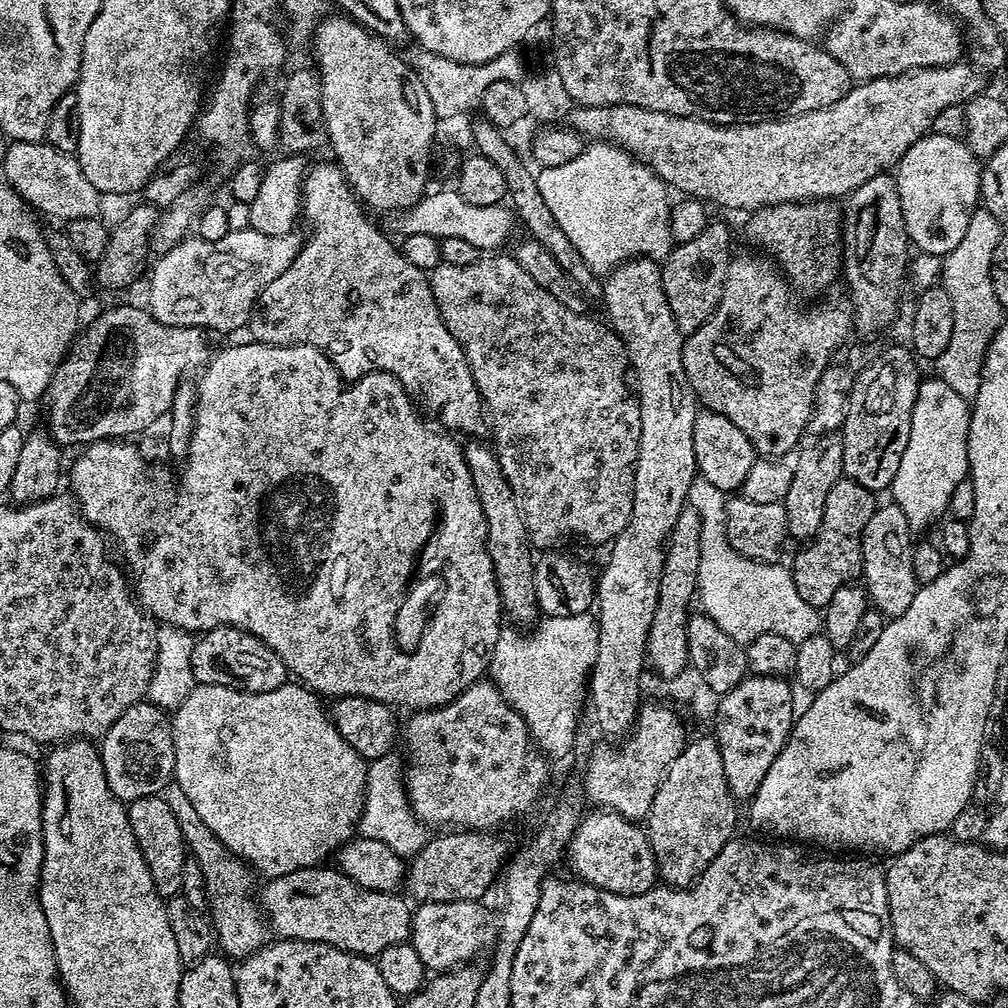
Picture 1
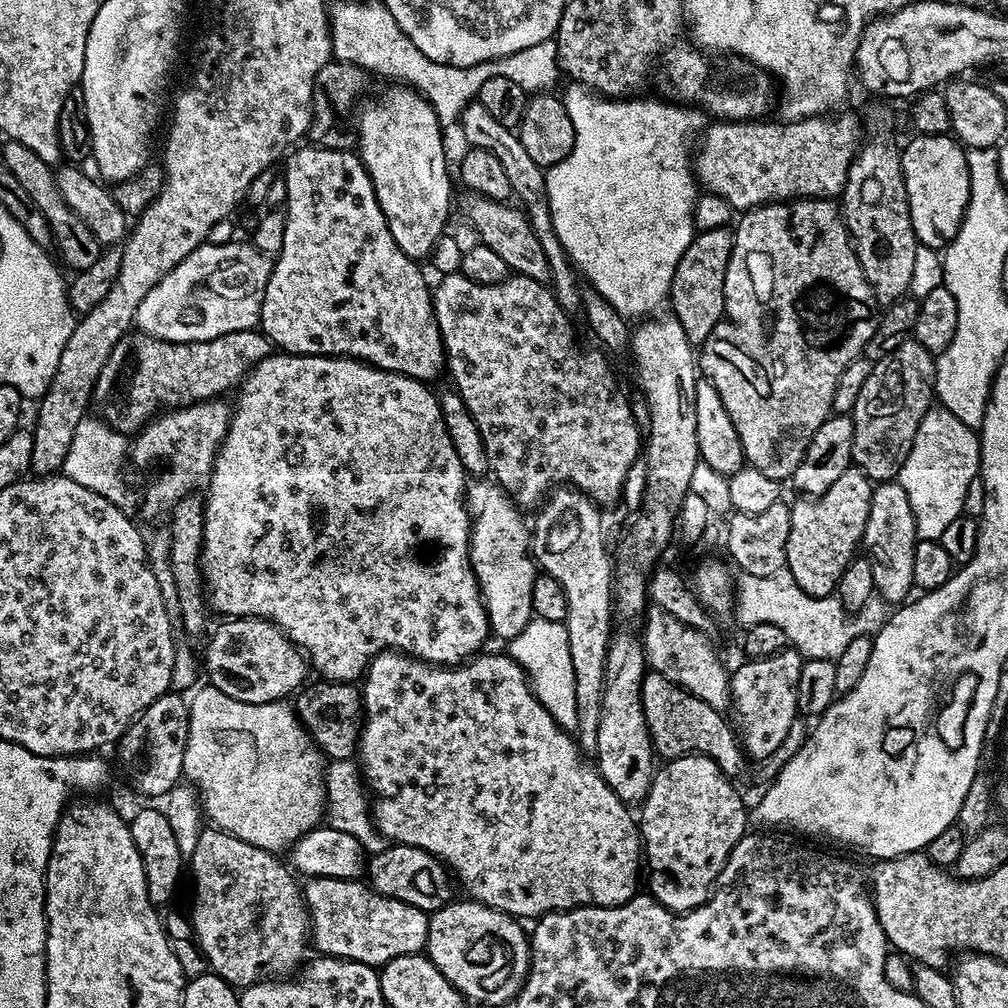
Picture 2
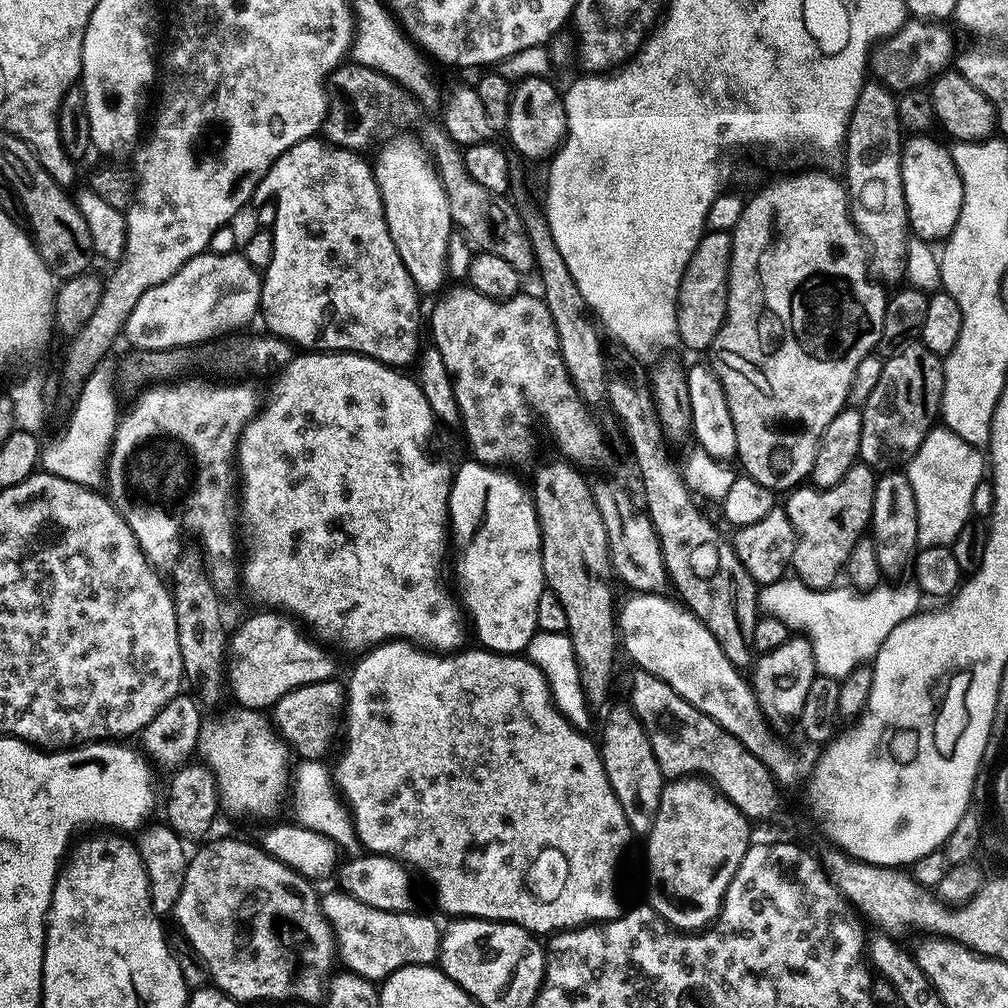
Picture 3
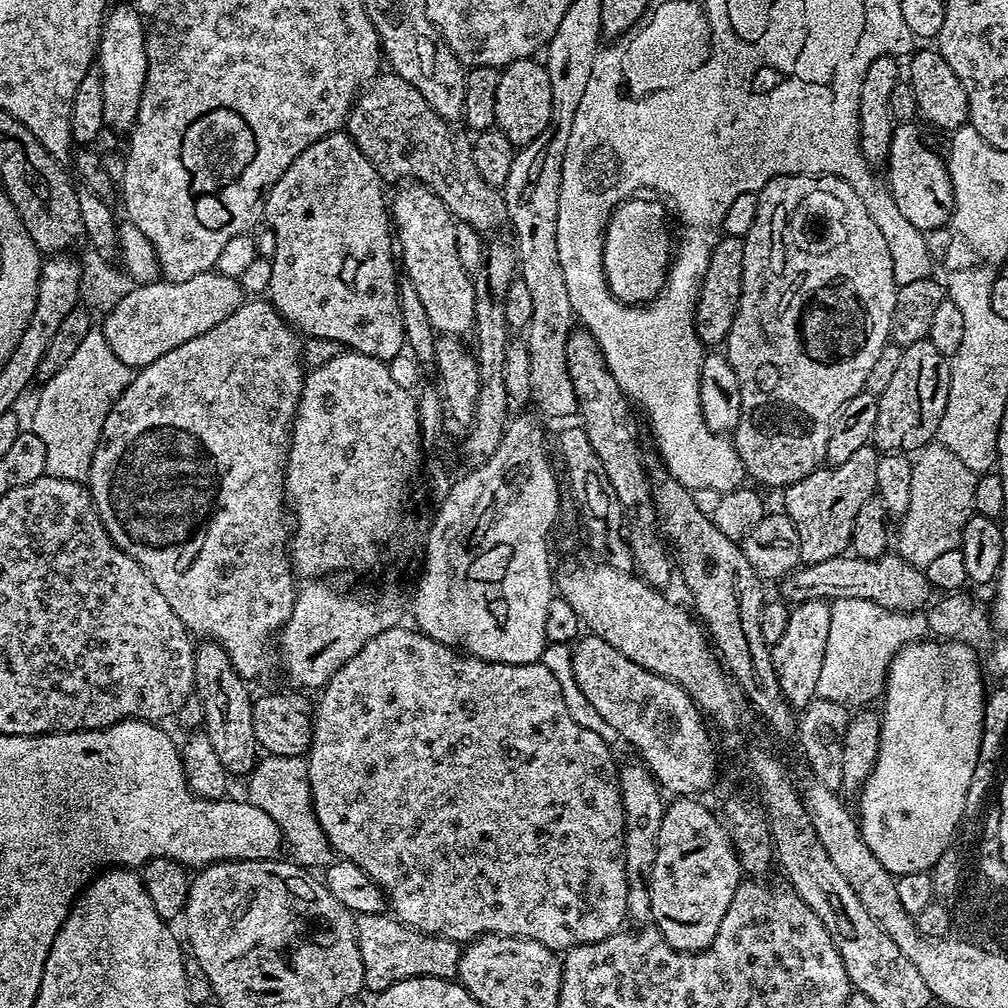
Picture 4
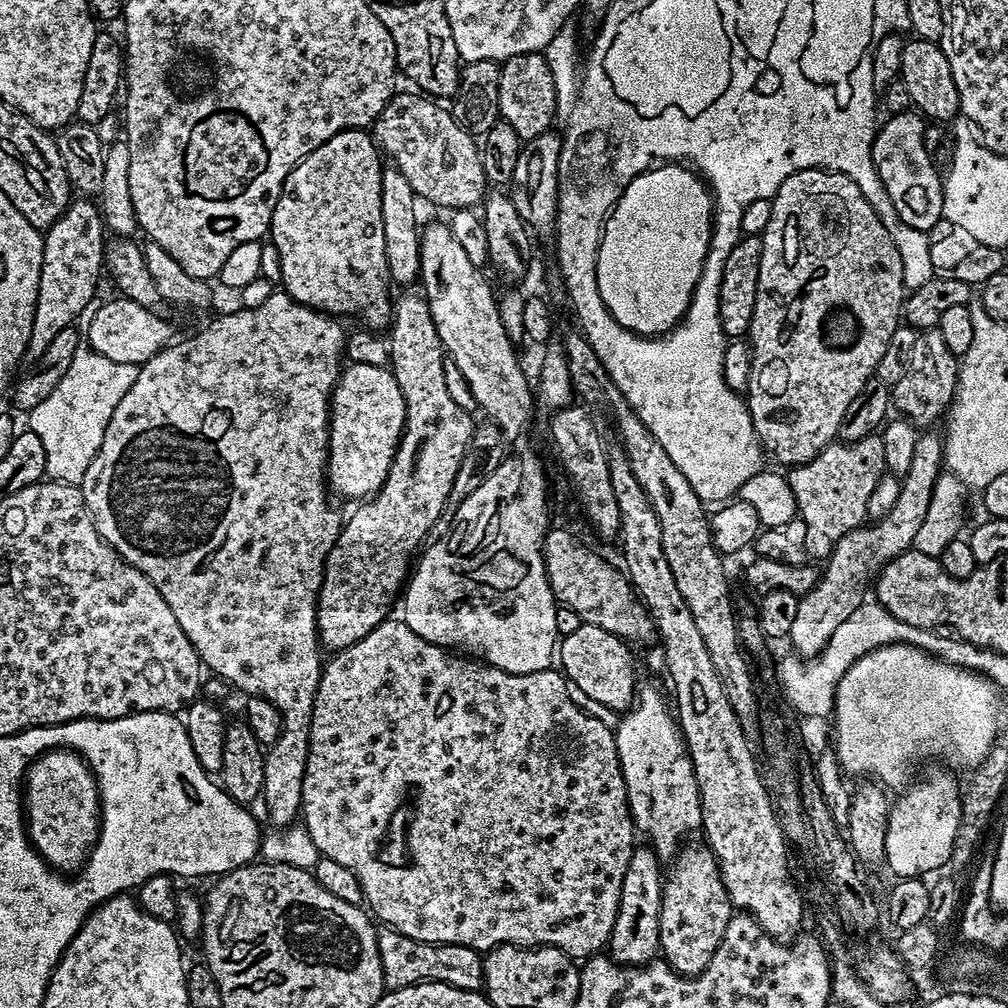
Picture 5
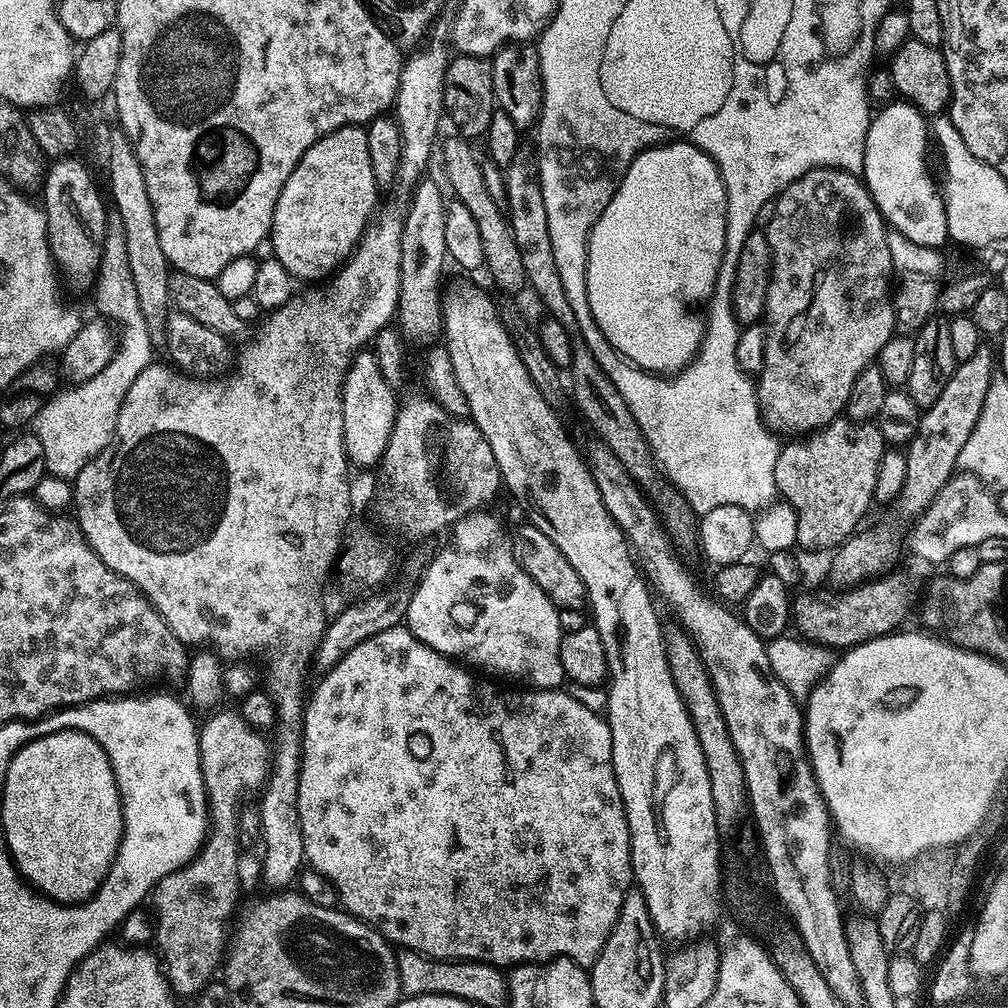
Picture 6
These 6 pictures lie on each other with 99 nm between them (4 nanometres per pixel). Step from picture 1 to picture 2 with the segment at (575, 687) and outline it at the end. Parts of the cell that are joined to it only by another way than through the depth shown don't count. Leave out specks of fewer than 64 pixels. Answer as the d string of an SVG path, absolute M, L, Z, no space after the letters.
M533 617L522 632L510 640L507 653L524 668L535 696L539 698L560 727L567 732L577 726L574 668L569 652L569 632L563 621Z

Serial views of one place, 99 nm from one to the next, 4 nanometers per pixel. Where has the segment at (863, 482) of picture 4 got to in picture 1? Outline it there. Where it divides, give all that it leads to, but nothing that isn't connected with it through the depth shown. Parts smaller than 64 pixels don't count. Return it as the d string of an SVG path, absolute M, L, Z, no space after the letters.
M841 478L830 489L830 494L826 494L822 526L818 526L816 535L801 547L804 549L790 563L794 586L798 586L798 594L802 594L810 606L818 610L827 608L836 591L861 579L864 571L862 534L877 506L877 493L866 490L866 486L858 486L858 482L847 478Z

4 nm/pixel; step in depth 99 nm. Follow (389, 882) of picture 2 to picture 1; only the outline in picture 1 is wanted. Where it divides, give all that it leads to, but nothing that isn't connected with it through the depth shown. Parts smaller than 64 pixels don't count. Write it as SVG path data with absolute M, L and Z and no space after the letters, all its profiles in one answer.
M448 830L445 836L436 836L433 835L429 838L425 845L421 847L420 850L416 853L416 855L412 856L411 859L407 861L406 864L406 888L409 888L412 891L411 899L416 902L423 902L425 900L429 900L430 902L450 902L451 900L480 900L483 897L483 892L487 890L488 887L491 886L492 883L497 883L498 877L501 875L502 869L505 867L506 861L510 856L510 848L508 852L508 844L503 840L502 837L496 836L495 831L492 830Z

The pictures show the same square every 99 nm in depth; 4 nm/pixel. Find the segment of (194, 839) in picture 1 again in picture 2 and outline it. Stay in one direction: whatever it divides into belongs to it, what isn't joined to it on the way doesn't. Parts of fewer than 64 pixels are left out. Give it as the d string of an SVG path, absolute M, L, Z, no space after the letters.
M204 826L198 834L198 846L190 861L192 928L196 931L196 942L204 952L209 969L237 990L295 973L305 963L308 948L310 952L310 925L304 893L297 877L276 860L279 859L273 853L250 846L250 842L242 842L242 838L234 838L215 826Z

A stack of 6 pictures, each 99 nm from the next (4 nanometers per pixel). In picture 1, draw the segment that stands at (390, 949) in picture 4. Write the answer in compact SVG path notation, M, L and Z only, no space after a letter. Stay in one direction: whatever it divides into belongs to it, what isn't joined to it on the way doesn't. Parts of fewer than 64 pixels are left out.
M317 866L294 870L290 874L274 876L263 881L264 889L259 889L258 903L267 923L276 927L275 935L285 940L309 940L319 944L329 944L338 950L353 952L359 956L375 958L386 946L403 944L412 930L413 909L409 901L403 900L396 892L379 892L358 886L339 867Z

